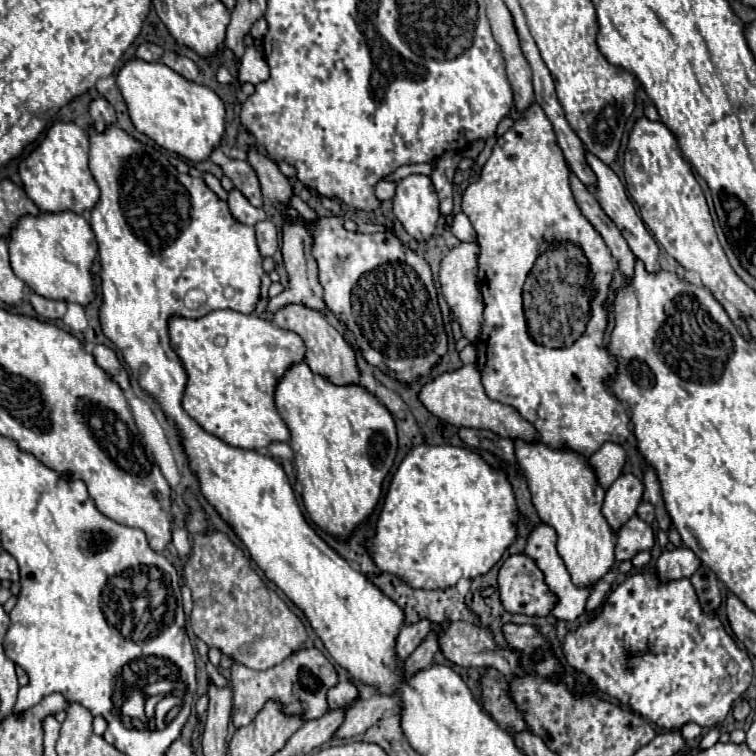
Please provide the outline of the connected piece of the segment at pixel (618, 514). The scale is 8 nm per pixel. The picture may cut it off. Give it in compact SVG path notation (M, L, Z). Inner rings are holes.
M619 475L619 479L607 489L603 501L603 515L613 531L617 531L631 515L643 497L643 483L635 475Z

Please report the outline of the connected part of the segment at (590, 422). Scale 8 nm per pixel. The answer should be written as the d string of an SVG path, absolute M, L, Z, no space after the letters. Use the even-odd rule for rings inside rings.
M533 103L527 115L513 123L513 127L503 133L491 157L481 169L481 177L477 183L471 183L463 193L463 213L469 217L479 245L479 271L477 281L485 303L483 315L483 329L481 341L475 343L477 347L477 367L481 371L481 379L485 391L491 399L515 407L521 417L525 417L541 435L541 441L549 447L569 447L583 455L593 455L603 443L613 441L621 445L629 435L629 413L627 407L613 395L609 389L609 379L617 373L617 359L609 353L605 345L605 331L607 331L607 295L611 291L613 275L615 275L615 261L603 243L601 235L593 229L589 219L577 209L577 201L573 201L573 191L569 189L569 167L565 157L561 157L561 149L557 149L557 137L553 137L553 127L541 107ZM555 227L555 241L573 241L579 243L589 259L589 281L587 287L592 292L591 321L587 324L585 337L575 341L569 349L545 349L541 345L533 345L523 310L523 285L525 275L531 271L537 255L547 249L549 239L553 237Z

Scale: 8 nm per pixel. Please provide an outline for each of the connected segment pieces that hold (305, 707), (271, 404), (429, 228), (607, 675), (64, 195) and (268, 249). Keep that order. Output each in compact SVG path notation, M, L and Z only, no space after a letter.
M315 647L295 651L291 657L281 661L279 665L267 671L255 671L241 663L233 663L231 667L231 685L233 685L233 707L235 727L243 727L253 721L253 717L261 711L261 707L269 701L281 701L287 713L299 713L303 719L317 719L327 713L325 693L337 683L337 671L329 663L329 659Z
M225 309L195 321L173 317L169 337L189 377L183 409L207 433L239 449L265 449L273 441L289 441L289 429L275 407L275 387L293 365L305 361L305 343L299 335L257 315Z
M409 175L397 183L393 213L417 241L429 239L439 219L439 201L427 175Z
M655 567L629 575L613 589L593 619L567 633L563 653L567 663L575 671L585 673L603 693L615 697L661 729L681 729L687 723L715 727L727 717L733 701L747 691L753 679L753 665L747 651L737 647L715 613L703 609L691 581L677 579L663 583Z
M57 121L41 141L41 145L19 163L19 175L31 201L43 213L61 213L61 209L73 209L73 213L91 211L99 201L99 189L89 171L89 135L75 123Z
M261 221L255 225L257 231L257 245L263 257L271 257L279 248L278 230L271 221Z

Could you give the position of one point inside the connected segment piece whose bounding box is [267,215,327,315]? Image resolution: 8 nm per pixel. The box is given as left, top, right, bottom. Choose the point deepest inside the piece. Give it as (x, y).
(304, 288)

